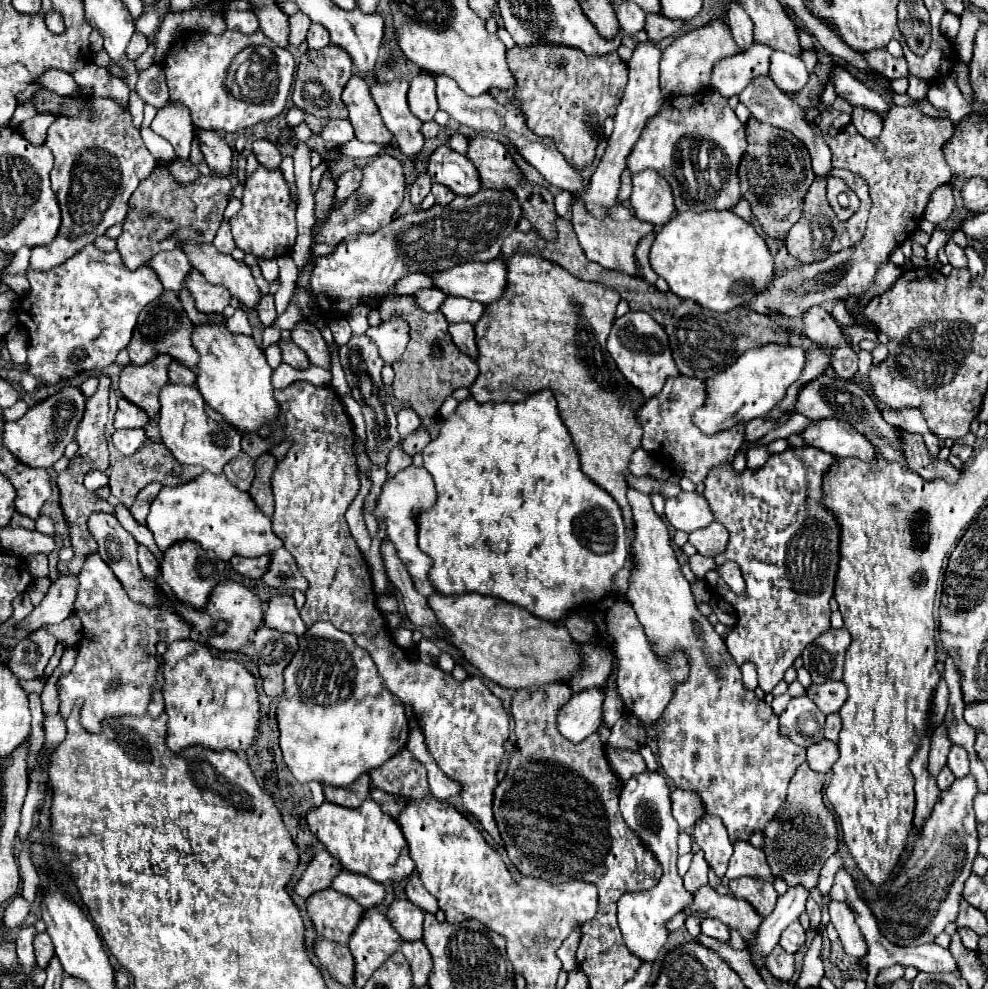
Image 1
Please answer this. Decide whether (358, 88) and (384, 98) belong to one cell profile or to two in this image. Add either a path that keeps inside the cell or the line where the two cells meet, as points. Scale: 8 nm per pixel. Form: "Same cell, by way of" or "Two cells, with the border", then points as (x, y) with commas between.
Two cells, with the border (370, 84), (372, 99), (375, 101), (376, 107), (379, 107), (379, 112), (383, 117), (385, 126), (389, 128), (393, 135), (393, 142)

